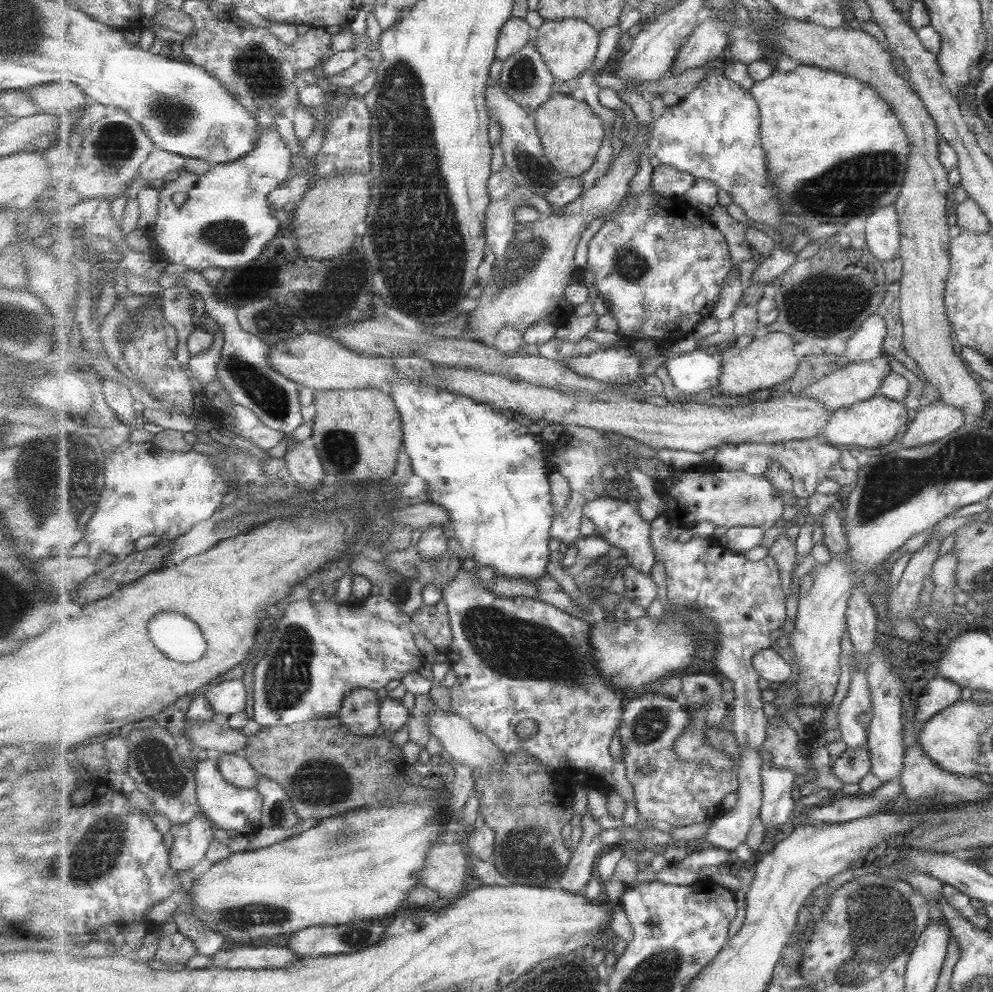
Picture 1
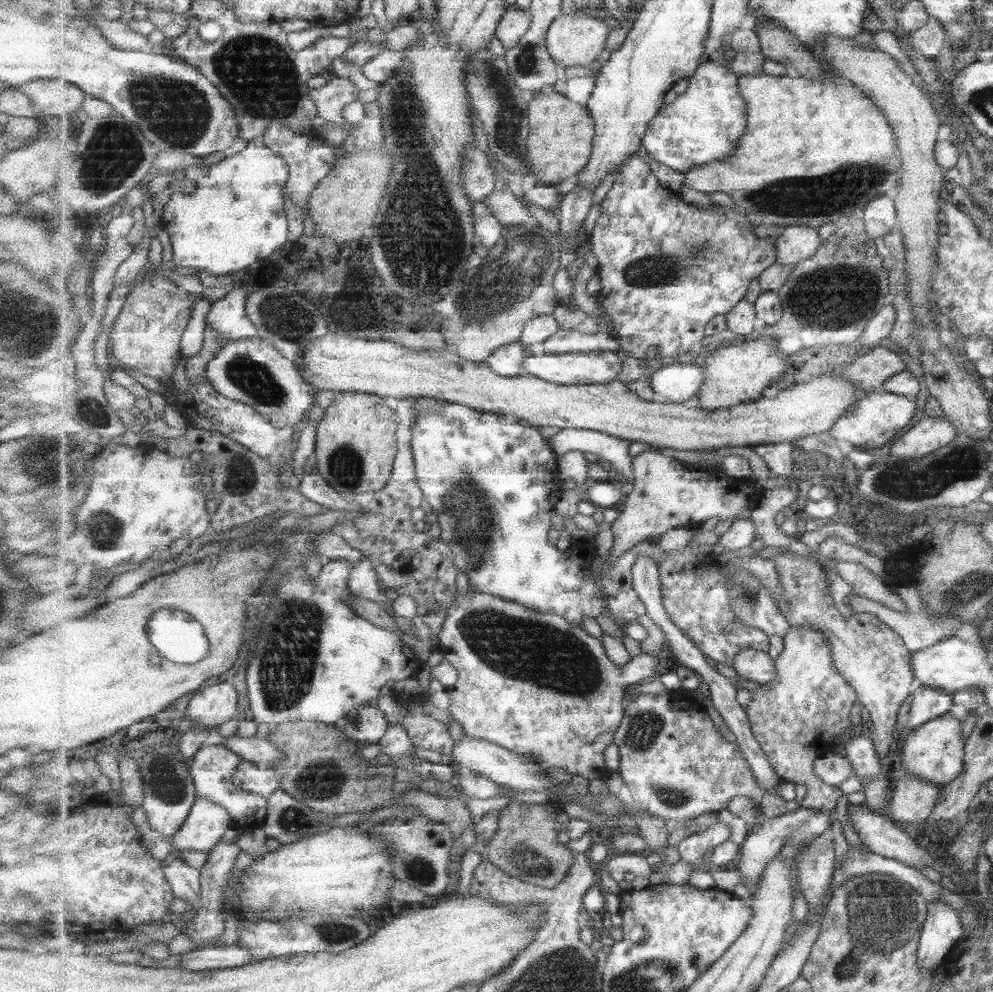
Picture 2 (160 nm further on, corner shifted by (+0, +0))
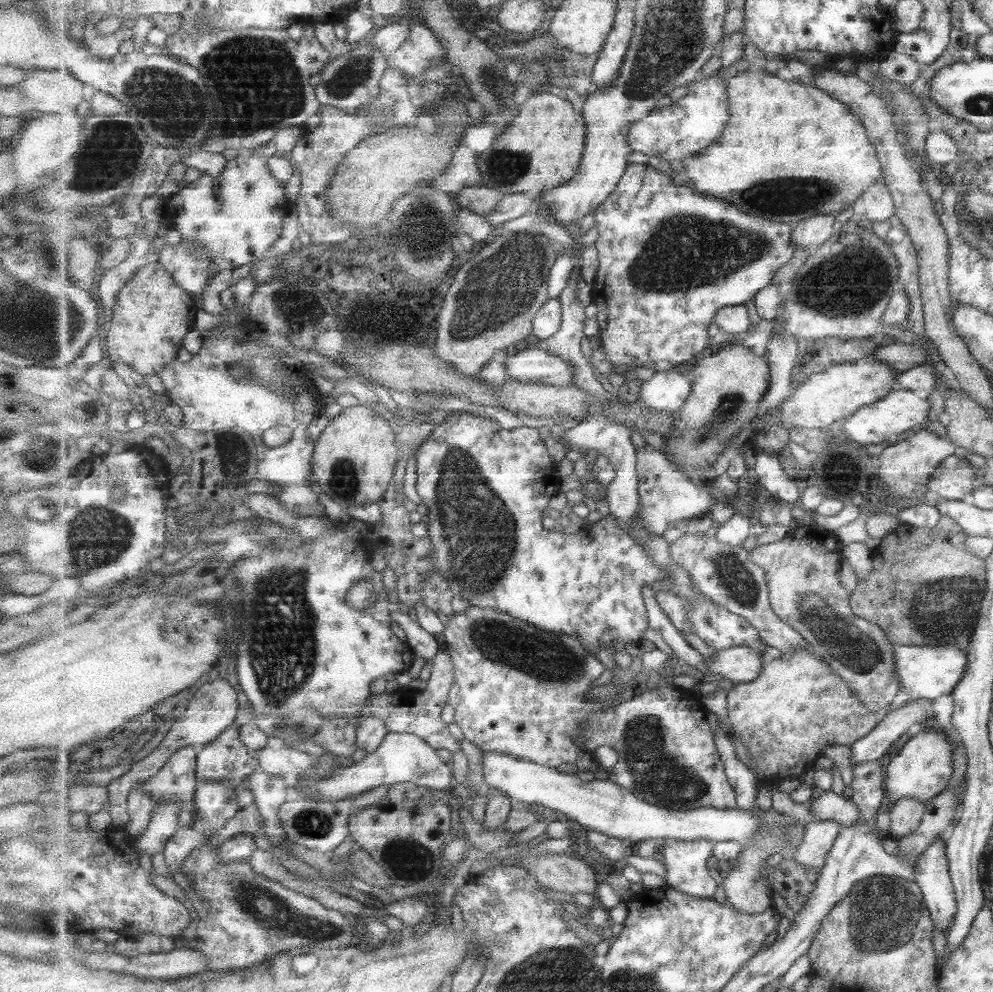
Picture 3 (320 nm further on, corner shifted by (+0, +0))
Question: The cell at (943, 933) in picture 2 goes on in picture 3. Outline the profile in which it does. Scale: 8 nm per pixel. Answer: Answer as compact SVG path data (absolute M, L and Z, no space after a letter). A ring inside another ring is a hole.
M945 839L933 842L923 852L923 855L918 859L917 866L915 866L915 871L917 871L916 883L924 895L924 901L930 910L931 918L934 920L935 930L943 930L947 937L958 908L956 892L952 884L951 874L949 874L949 860L947 860L947 850L945 850Z

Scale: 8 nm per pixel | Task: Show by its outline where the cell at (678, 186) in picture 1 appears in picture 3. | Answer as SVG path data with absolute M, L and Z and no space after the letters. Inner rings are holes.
M752 67L747 71L729 73L726 87L730 117L723 129L723 136L719 136L705 150L702 150L701 154L687 157L683 162L687 178L692 181L697 190L701 190L705 195L723 199L728 203L733 202L733 205L739 207L745 214L755 214L755 216L763 216L794 225L806 218L817 215L836 216L839 212L843 212L847 206L851 206L855 202L855 198L859 198L871 184L875 184L879 178L883 177L882 166L877 158L875 145L871 142L866 127L852 113L845 102L841 102L833 95L809 82L803 84L800 80L785 81L765 70Z

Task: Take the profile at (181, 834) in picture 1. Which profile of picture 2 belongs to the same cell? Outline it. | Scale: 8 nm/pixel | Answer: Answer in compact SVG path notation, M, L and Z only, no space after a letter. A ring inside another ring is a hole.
M197 797L195 806L180 832L172 838L172 846L180 852L194 851L209 854L227 830L233 828L229 812L203 797Z

